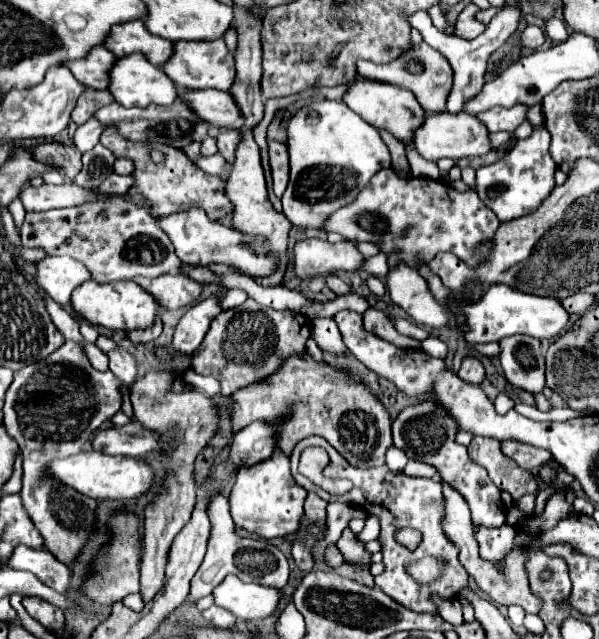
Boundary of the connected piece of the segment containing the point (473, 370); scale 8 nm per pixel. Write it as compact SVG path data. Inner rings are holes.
M468 356L468 358L464 358L464 362L462 362L460 378L462 378L464 382L470 382L470 384L482 384L484 378L486 378L486 374L484 374L482 364L480 364L476 358Z

